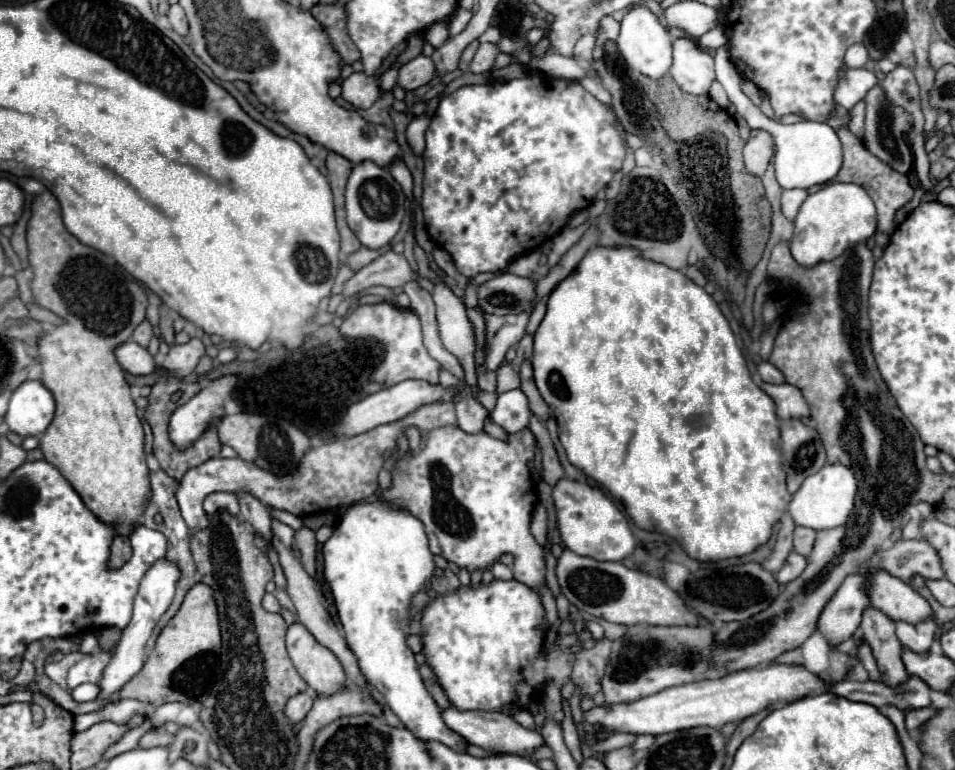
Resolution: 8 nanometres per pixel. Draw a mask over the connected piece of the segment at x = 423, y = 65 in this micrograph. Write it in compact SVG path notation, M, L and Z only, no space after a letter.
M417 56L411 62L403 64L399 68L399 76L397 76L397 86L403 88L405 92L417 90L419 86L429 84L435 78L435 66L433 60L427 56Z

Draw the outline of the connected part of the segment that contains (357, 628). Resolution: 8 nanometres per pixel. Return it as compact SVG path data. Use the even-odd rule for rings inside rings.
M383 502L349 506L341 516L341 522L335 528L333 536L323 544L323 558L325 558L323 574L335 596L335 604L347 636L347 644L357 656L359 668L367 678L367 682L383 694L387 706L399 716L405 728L411 730L419 740L423 742L437 740L453 748L455 752L467 752L467 740L445 726L439 706L423 686L421 674L415 664L415 656L405 644L405 636L407 636L405 628L407 628L407 612L409 612L411 596L429 586L429 580L433 578L433 570L435 570L433 554L429 552L429 540L425 536L423 524L415 516L409 516L409 512L393 512L393 508L389 508L389 504L383 504Z

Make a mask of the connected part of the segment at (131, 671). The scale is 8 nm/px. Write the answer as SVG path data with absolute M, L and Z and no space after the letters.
M161 558L157 560L149 570L147 574L143 576L141 584L139 584L139 592L135 596L135 604L133 604L133 618L129 622L129 626L123 630L123 636L111 656L111 662L105 666L105 672L103 672L103 678L99 682L101 686L101 694L99 698L109 698L111 694L115 694L125 682L129 682L143 666L145 662L145 644L155 628L155 624L159 622L159 618L167 612L167 608L171 606L171 600L175 596L175 584L181 576L181 568L177 562L171 562L167 558Z

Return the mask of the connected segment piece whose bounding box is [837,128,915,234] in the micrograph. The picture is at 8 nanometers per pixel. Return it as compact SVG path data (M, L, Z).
M847 128L837 130L837 134L843 142L843 162L845 162L837 174L837 182L853 182L853 184L863 186L873 198L875 208L877 208L877 230L891 234L895 230L895 222L893 222L895 212L901 206L905 206L915 194L913 186L909 184L909 178L901 176L899 172L893 172L887 164L881 164L881 160L877 160L867 148L863 148L863 142L857 136L853 136Z

